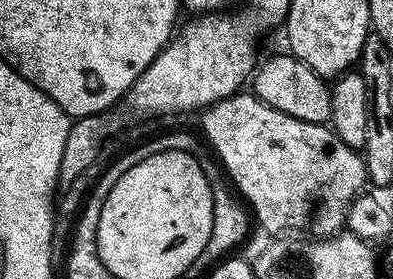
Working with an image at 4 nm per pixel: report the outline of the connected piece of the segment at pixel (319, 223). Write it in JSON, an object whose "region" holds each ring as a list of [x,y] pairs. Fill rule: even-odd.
{"region":[[[240,91],[231,97],[221,99],[215,105],[208,105],[206,109],[198,114],[198,117],[199,125],[203,128],[204,134],[202,133],[202,136],[205,138],[206,144],[213,150],[214,156],[216,153],[216,155],[223,160],[223,165],[227,168],[228,175],[235,180],[236,186],[234,185],[234,188],[245,198],[246,204],[249,206],[253,217],[253,212],[255,212],[255,217],[259,220],[261,228],[268,229],[269,232],[275,233],[271,235],[286,234],[283,233],[286,229],[304,229],[304,231],[307,232],[304,234],[310,235],[315,239],[322,239],[324,237],[334,237],[336,233],[340,232],[340,230],[346,226],[347,212],[350,211],[350,205],[353,204],[356,197],[364,192],[365,187],[363,187],[363,184],[366,186],[369,178],[367,175],[366,160],[364,160],[356,150],[350,149],[345,143],[341,143],[341,139],[337,136],[334,129],[327,125],[305,123],[301,119],[293,119],[293,115],[285,115],[281,111],[269,107],[261,98],[256,97],[254,92],[251,91]]]}

